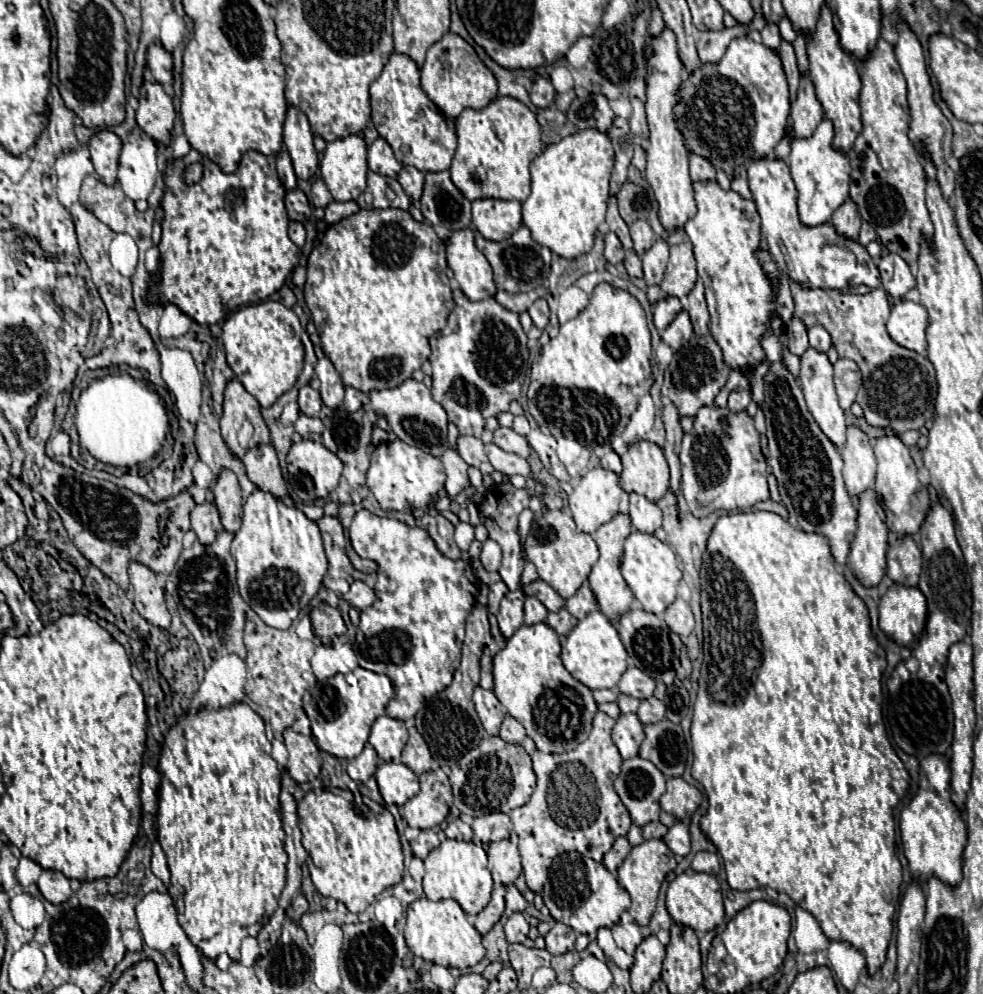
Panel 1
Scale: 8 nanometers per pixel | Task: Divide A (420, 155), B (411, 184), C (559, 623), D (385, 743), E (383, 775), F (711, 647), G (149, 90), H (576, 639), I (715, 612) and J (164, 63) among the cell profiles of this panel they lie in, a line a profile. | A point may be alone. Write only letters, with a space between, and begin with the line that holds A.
A
B
C
D
E
F I
G
H
J

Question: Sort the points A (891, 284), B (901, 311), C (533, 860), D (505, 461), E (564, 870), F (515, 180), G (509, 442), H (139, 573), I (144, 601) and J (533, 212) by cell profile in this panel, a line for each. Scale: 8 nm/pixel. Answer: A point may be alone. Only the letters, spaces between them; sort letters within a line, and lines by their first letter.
A
B
C
D
E
F
G
H I
J

